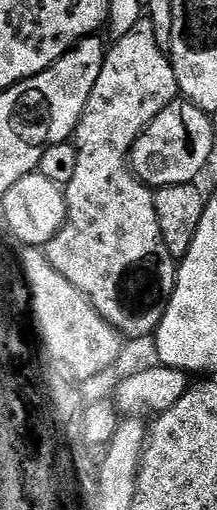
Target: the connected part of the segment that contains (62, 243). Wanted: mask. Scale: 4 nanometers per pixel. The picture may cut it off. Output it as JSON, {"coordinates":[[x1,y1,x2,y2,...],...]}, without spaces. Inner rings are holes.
{"coordinates":[[143,19,139,23,135,23,135,27,131,27,131,31,127,31,127,35,116,38,108,46,105,62,103,63,103,71,99,71,99,79,95,79,95,87,91,87,91,99,87,99,87,107,83,111,83,115,77,124,77,132,75,134,75,144,77,146,77,158,75,159,75,176,72,177,71,183,64,186,65,195,65,224,61,230,50,239,48,245,44,246,43,252,45,258,51,263,51,267,55,267,55,271,59,271,59,275,63,275,63,279,67,279,67,283,71,283,75,288,87,298,95,307,95,311,99,311,99,315,104,321,111,323,117,329,117,332,126,338,135,338,156,334,159,323,163,319,163,315,167,311,167,303,173,285,177,281,178,262,167,251,167,247,161,238,159,231,159,219,155,215,155,203,153,202,154,190,146,185,131,168,130,157,133,146,141,138,145,129,159,115,159,111,163,111,178,96,177,80,175,79,175,71,173,64,169,62,169,54,155,39,155,31,153,25,148,19]]}

